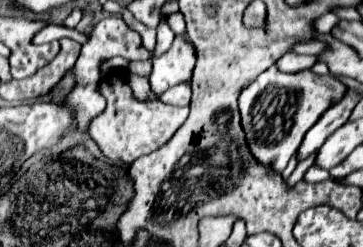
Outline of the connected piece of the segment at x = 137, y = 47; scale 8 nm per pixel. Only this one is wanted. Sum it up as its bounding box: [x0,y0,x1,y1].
[74,17,152,79]

